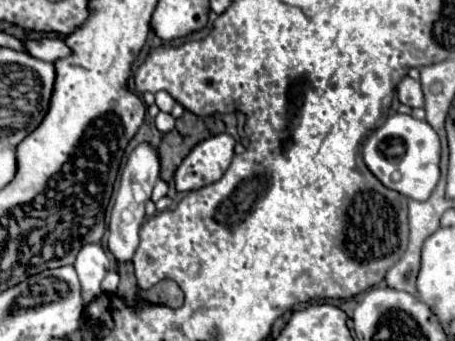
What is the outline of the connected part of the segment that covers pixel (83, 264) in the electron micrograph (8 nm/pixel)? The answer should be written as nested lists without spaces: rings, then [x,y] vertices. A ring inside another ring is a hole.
[[[84,245],[76,257],[74,269],[80,277],[80,289],[82,289],[82,301],[88,305],[90,301],[98,299],[102,291],[102,279],[110,267],[110,259],[106,257],[106,251],[102,245]]]

